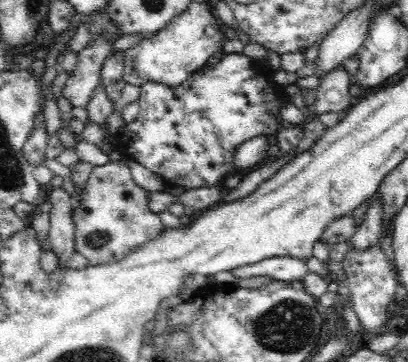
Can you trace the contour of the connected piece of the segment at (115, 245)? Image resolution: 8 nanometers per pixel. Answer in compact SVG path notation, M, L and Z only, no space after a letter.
M124 159L93 167L79 206L73 213L75 251L88 258L89 265L120 262L135 248L159 238L167 227L148 206L148 192L136 185Z

